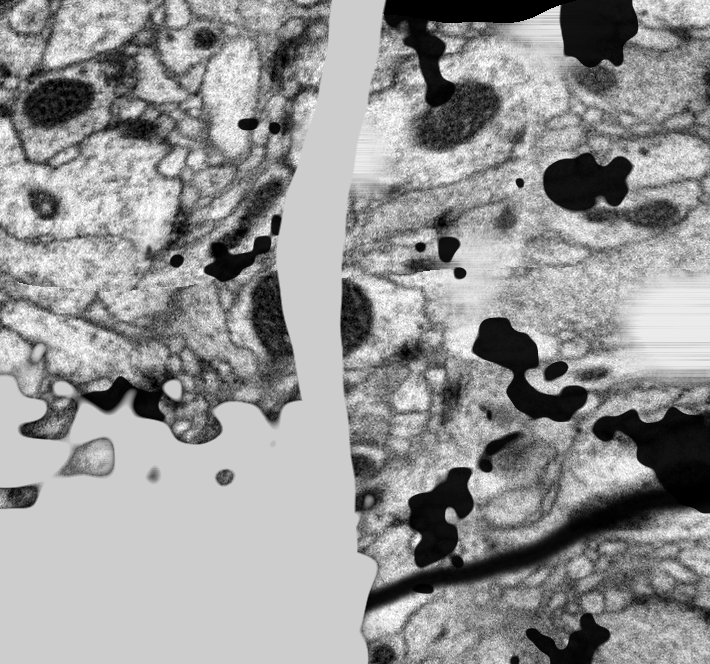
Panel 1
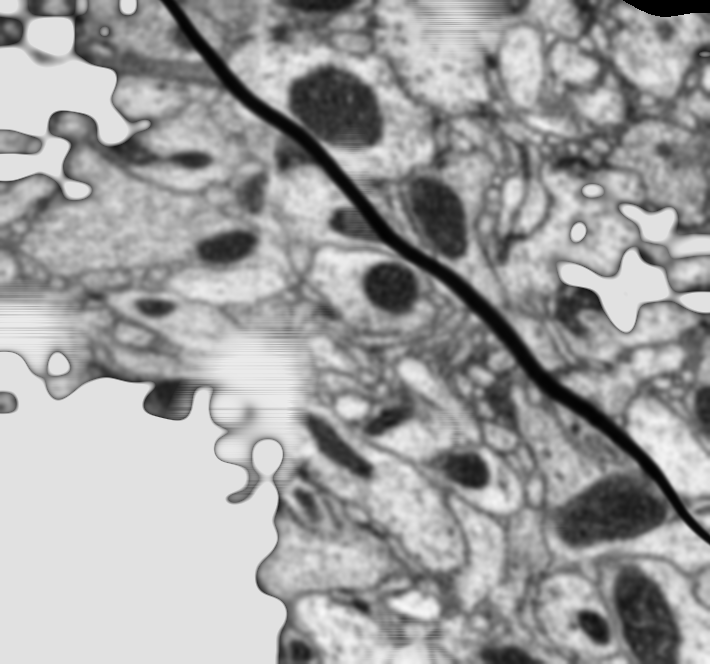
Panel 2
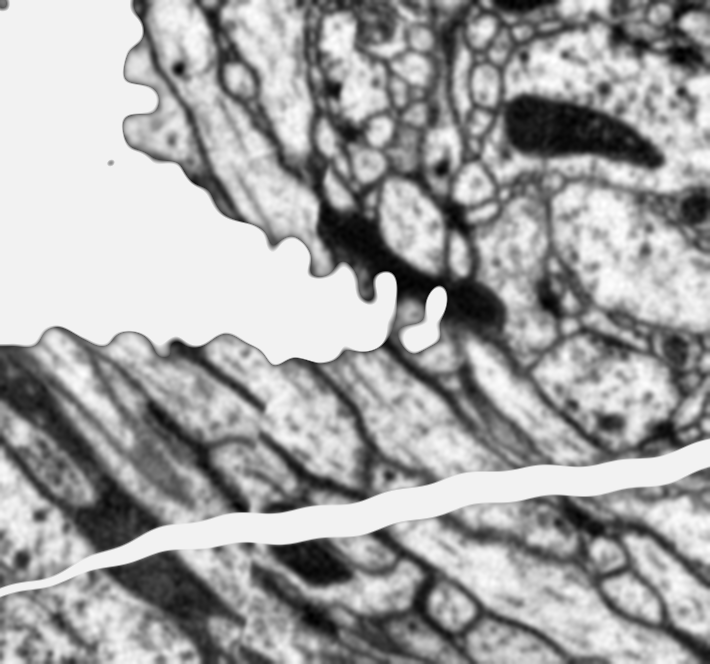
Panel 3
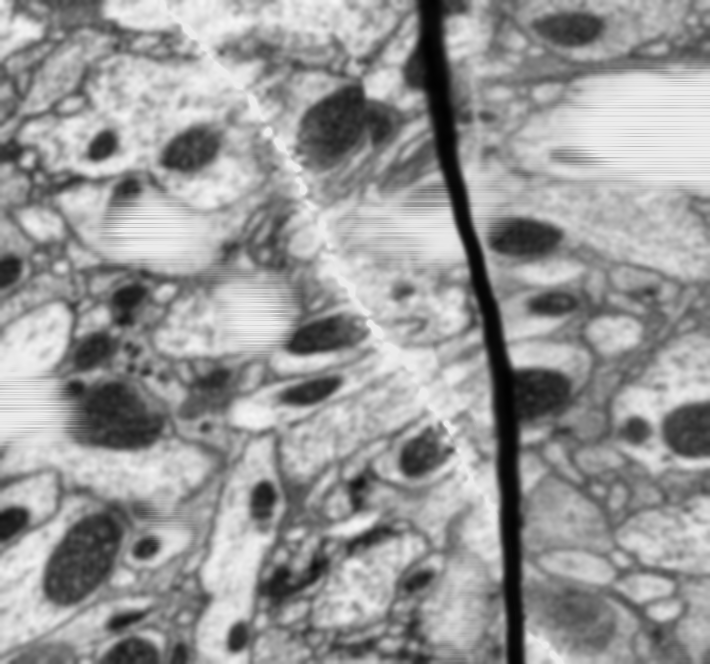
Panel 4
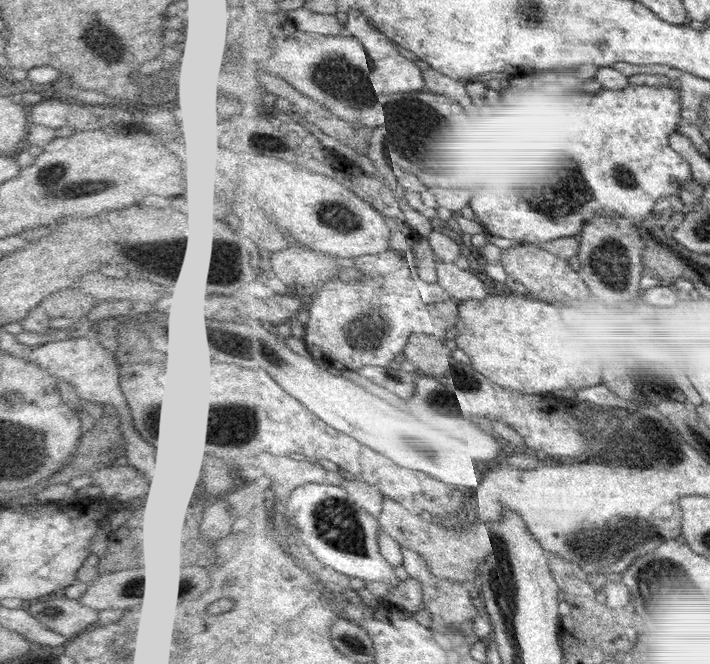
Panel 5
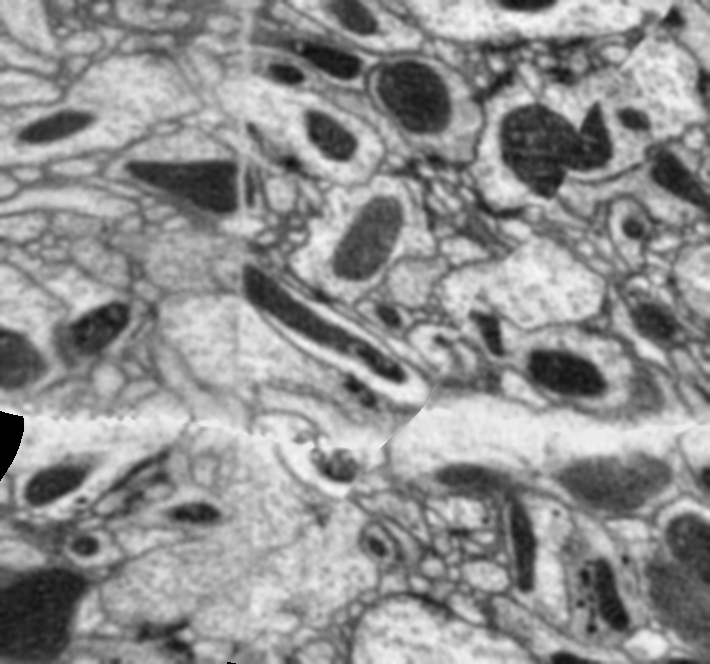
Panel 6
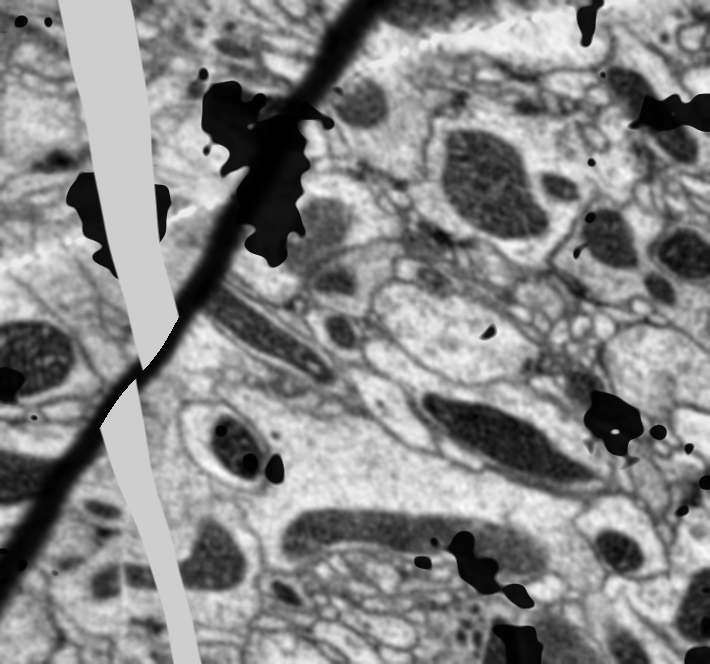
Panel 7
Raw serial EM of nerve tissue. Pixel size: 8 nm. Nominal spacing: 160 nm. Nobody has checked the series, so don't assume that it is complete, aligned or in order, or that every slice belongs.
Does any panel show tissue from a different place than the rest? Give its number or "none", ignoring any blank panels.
3

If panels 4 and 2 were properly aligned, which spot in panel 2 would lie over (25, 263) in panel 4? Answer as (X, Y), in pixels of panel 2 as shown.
(693, 382)

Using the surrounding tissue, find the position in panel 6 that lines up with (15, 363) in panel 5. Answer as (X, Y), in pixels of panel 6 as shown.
(37, 285)

